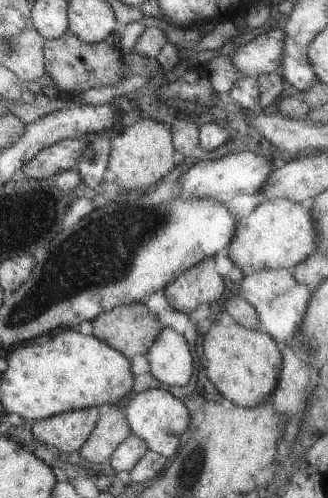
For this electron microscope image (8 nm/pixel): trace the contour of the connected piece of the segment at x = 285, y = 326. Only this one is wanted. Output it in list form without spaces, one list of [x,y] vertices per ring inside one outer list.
[[[258,269],[244,273],[239,282],[240,296],[248,301],[259,318],[258,331],[266,333],[278,347],[282,348],[298,330],[306,303],[312,289],[304,283],[297,283],[291,269]]]

